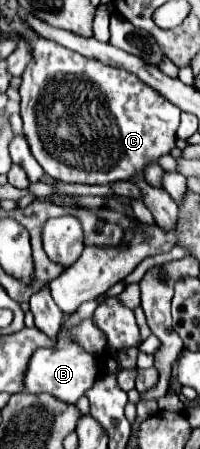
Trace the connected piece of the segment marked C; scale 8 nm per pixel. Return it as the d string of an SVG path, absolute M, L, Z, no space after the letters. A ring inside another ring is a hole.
M47 38L31 40L31 52L31 64L27 64L19 86L21 118L29 148L49 178L79 184L131 180L135 174L143 174L145 164L157 162L159 156L169 154L169 150L175 148L181 110L151 86L143 84L135 74L105 66L97 60L87 60Z

